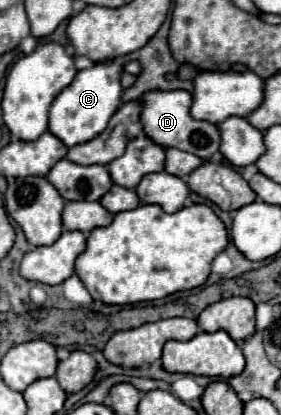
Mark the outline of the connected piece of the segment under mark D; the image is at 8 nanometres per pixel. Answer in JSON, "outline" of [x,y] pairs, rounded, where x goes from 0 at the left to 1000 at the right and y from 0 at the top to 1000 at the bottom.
{"outline":[[[523,219],[502,239],[502,301],[516,325],[573,349],[573,354],[623,354],[687,373],[708,373],[715,383],[744,383],[779,359],[779,311],[758,296],[701,292],[673,277],[680,258],[680,224],[673,219]]]}

